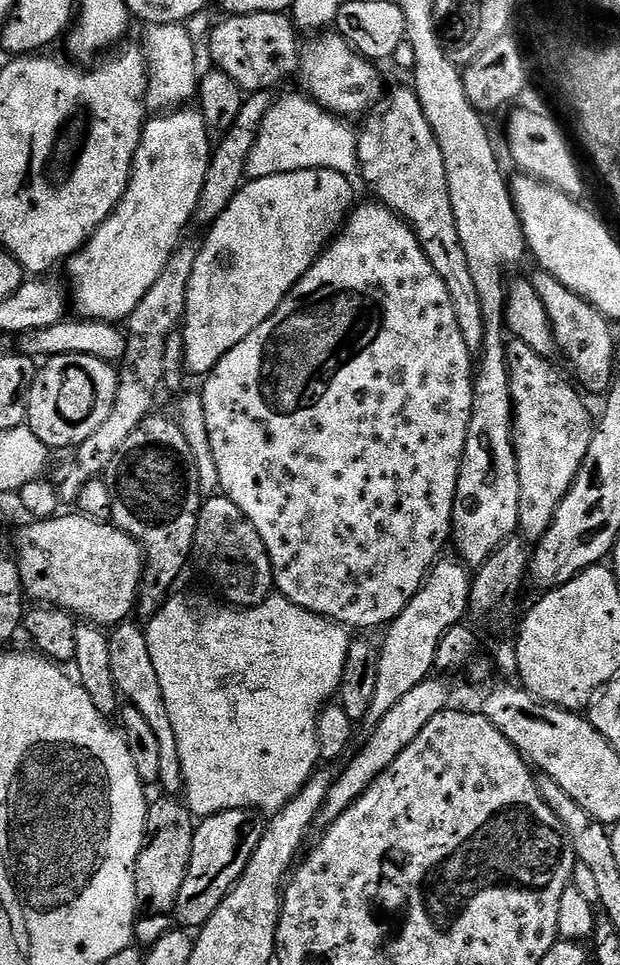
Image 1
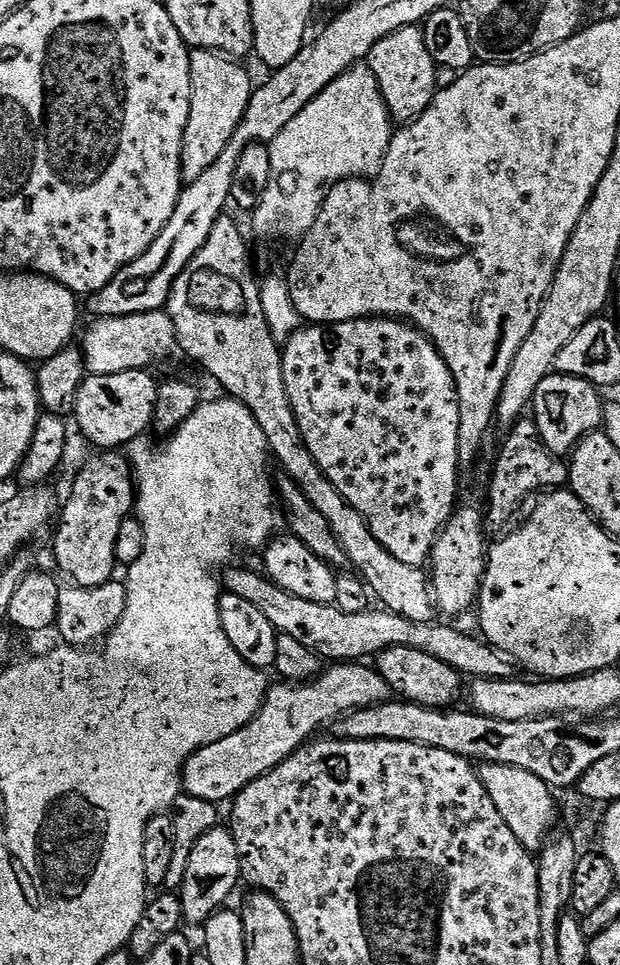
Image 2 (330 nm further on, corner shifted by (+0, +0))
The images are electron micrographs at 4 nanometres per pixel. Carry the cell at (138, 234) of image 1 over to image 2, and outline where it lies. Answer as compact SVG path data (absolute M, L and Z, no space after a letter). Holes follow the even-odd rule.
M193 51L190 55L190 118L184 131L180 170L185 181L199 178L226 150L242 114L252 97L254 80L248 77L243 63L218 52Z

